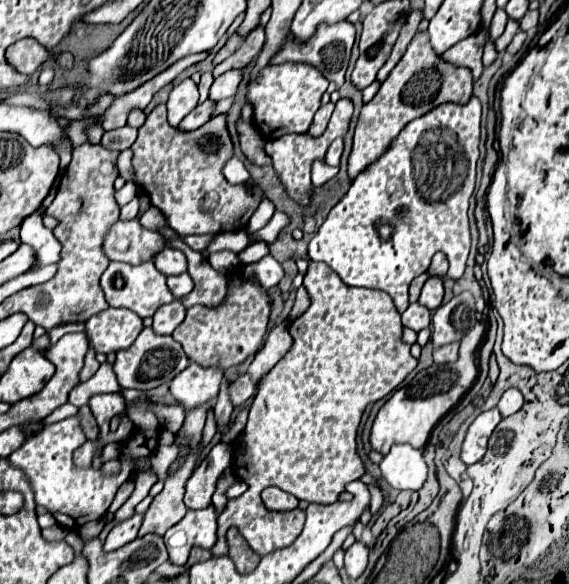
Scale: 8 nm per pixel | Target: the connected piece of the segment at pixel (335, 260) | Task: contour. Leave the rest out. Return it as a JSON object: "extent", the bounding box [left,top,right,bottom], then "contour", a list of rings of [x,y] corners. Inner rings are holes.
{"extent":[307,97,481,313],"contour":[[[471,97],[467,105],[447,103],[435,107],[427,115],[411,121],[389,151],[375,161],[367,171],[359,173],[347,195],[329,211],[325,223],[311,239],[307,255],[309,261],[327,263],[345,285],[381,289],[391,295],[399,313],[409,307],[407,289],[409,283],[429,269],[431,257],[443,251],[449,261],[447,277],[459,279],[465,271],[469,255],[469,197],[475,189],[475,163],[479,159],[479,135],[481,135],[481,103]]]}

